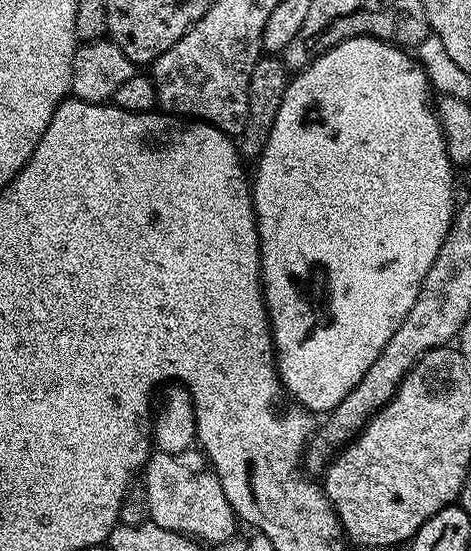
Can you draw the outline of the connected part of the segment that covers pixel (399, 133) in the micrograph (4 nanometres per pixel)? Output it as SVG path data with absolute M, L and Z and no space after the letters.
M370 35L348 39L323 52L314 63L308 63L290 78L275 125L271 125L271 137L267 137L263 153L255 160L257 176L251 179L253 212L257 215L257 232L261 238L261 289L265 292L265 307L269 311L269 328L273 330L277 376L281 379L284 394L288 398L290 395L296 406L310 413L334 411L339 401L343 401L343 397L363 381L363 373L367 373L375 357L383 353L383 345L387 345L395 329L403 325L403 317L411 313L411 305L415 305L415 297L419 297L427 269L435 265L435 257L439 257L439 249L453 223L455 165L449 159L445 134L437 119L434 100L429 100L429 93L429 79L408 50L384 43L382 39L373 39Z

